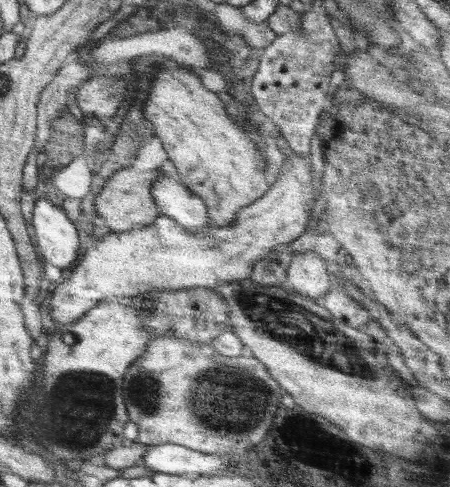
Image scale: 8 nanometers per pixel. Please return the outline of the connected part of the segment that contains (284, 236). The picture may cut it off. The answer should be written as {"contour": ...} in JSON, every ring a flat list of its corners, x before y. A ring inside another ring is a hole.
{"contour":[[291,151,287,162,283,161,278,171,277,179,273,180,267,193,251,205,243,207,237,213,235,223,229,227,205,227,207,231,201,235,201,233,193,233,193,231,185,229,171,217,160,214,153,223,145,227,121,233,108,233,103,236,86,251,81,261,74,264,69,279,65,279,63,283,51,288,52,298,49,300,49,312,53,321,52,328,59,324,70,324,77,321,87,311,107,298,135,296,153,290,213,288,226,282,248,282,251,273,253,273,255,261,267,257,277,245,291,243,305,231,311,210,315,205,316,200,313,198,315,193,311,184,313,183,311,180,313,169,310,160]]}

